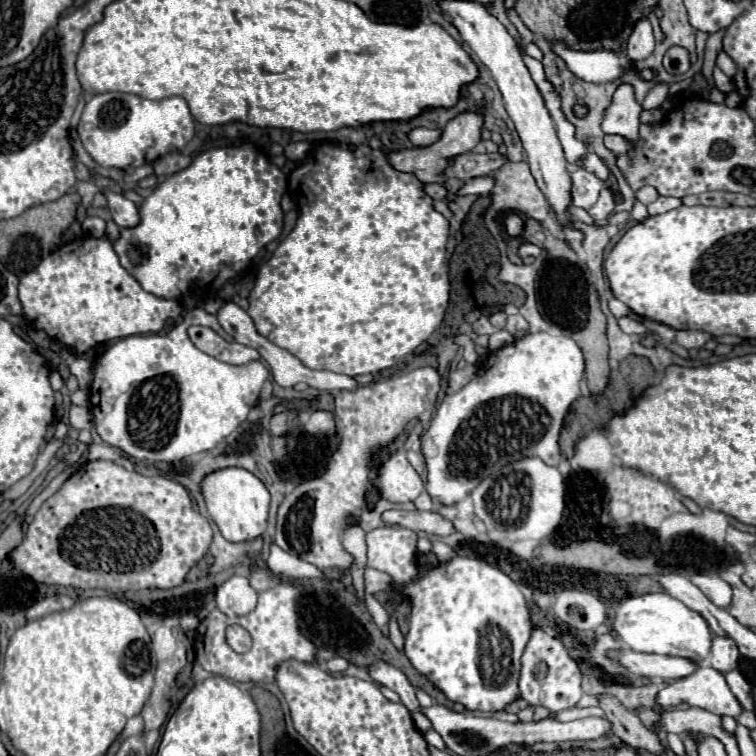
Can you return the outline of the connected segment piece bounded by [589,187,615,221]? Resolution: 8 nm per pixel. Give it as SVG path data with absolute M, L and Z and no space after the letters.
M605 187L599 195L599 201L589 209L589 215L599 221L599 219L607 219L611 213L613 213L613 207L615 207L615 201L613 201L613 195L611 191Z

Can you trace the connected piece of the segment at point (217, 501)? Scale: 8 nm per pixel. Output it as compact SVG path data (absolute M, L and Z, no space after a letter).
M237 467L221 469L203 479L201 491L207 501L207 511L209 511L211 519L217 523L219 531L223 533L223 537L227 541L231 541L231 543L253 541L265 533L271 495L269 495L267 487L253 473L249 473L245 469L237 469Z

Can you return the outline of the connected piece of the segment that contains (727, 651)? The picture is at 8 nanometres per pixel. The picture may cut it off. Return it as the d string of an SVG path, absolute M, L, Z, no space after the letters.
M713 637L711 667L725 675L725 673L729 673L737 667L737 661L739 661L737 645L731 639L725 639L725 637Z

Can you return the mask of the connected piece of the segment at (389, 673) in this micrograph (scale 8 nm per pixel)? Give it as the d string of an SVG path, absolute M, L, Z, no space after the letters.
M377 661L369 671L371 671L373 681L377 681L377 683L389 687L389 689L393 689L401 697L401 703L409 709L409 713L413 717L413 723L415 723L415 727L421 733L425 733L427 729L431 729L431 721L423 715L421 705L419 705L419 701L415 697L413 685L409 683L409 679L397 667L393 667L393 665L385 663L385 661Z

